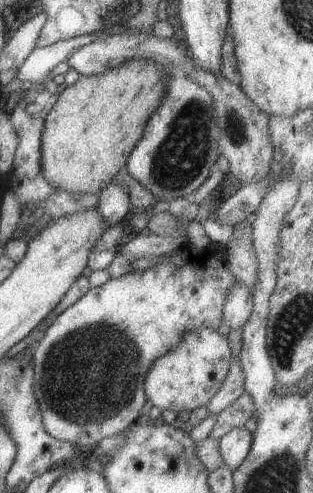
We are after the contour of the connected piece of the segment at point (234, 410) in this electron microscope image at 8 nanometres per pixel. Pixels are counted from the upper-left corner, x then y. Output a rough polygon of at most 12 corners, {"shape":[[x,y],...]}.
{"shape":[[247,391],[218,412],[208,436],[243,427],[254,404]]}

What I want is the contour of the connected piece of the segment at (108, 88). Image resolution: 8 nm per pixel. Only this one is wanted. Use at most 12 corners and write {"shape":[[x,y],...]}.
{"shape":[[122,62],[62,86],[43,178],[98,195],[124,171],[169,75]]}

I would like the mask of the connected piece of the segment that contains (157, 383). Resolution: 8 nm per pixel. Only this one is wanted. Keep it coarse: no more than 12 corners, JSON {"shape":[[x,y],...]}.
{"shape":[[191,329],[147,369],[148,406],[193,410],[222,385],[230,351]]}

